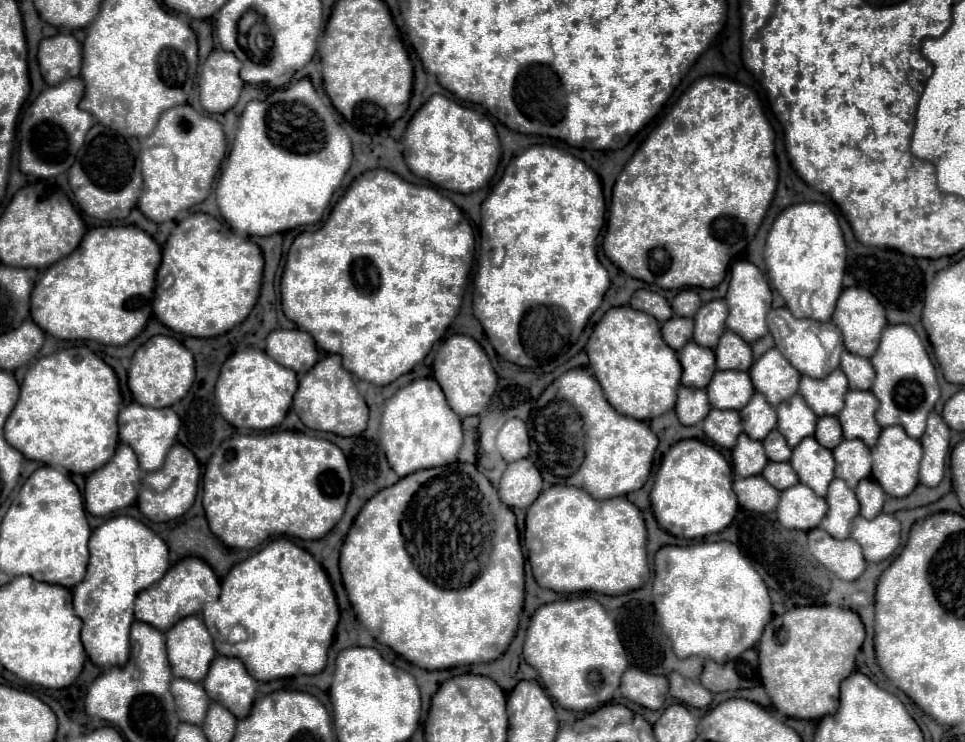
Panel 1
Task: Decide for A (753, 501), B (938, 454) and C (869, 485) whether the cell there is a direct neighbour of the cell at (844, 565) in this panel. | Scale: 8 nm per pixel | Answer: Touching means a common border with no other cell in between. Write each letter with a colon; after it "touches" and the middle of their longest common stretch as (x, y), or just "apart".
A: apart
B: apart
C: apart

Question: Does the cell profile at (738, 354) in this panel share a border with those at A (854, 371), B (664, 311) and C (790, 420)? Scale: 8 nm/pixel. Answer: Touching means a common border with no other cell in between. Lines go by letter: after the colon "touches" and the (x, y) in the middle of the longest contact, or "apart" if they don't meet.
A: apart
B: apart
C: apart

